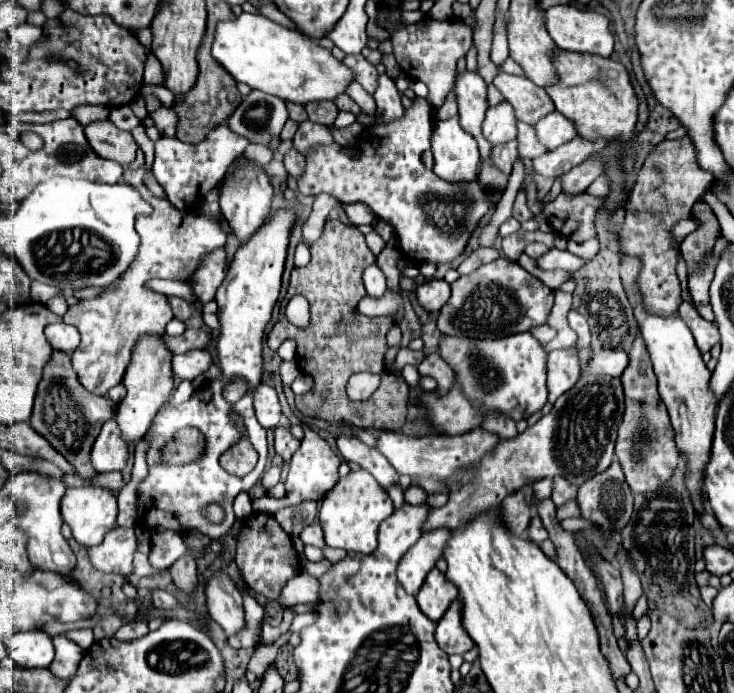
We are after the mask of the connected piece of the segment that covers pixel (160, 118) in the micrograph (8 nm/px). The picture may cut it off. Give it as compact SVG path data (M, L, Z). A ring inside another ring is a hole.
M165 108L155 110L155 112L151 114L151 118L155 120L155 126L159 128L159 132L161 132L163 136L175 138L175 122L177 122L177 116L175 116L173 110L165 110Z

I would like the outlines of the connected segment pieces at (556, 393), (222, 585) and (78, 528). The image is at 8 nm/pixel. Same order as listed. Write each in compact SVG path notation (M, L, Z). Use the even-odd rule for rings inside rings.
M575 348L567 350L553 350L547 356L547 389L548 401L555 404L555 400L571 390L581 376L581 362Z
M213 572L205 584L205 596L211 618L225 630L227 636L243 628L243 598L235 582L225 572Z
M79 486L67 488L65 496L61 498L61 514L63 520L71 526L73 538L83 546L97 546L103 536L117 526L117 498L111 490L99 486Z

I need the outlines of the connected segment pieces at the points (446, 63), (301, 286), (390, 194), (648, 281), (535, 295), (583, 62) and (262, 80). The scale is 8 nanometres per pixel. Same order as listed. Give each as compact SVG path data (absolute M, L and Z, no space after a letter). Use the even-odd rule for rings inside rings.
M399 12L389 14L387 32L391 34L393 42L393 54L401 66L401 70L411 78L411 80L421 80L429 88L429 104L439 106L447 98L453 82L455 82L455 68L457 60L463 58L469 48L473 46L473 28L465 20L433 20L425 16L417 24L409 26L399 26Z
M327 220L323 236L311 244L311 262L305 268L295 268L291 272L289 290L281 302L279 320L267 336L267 344L277 348L283 340L295 338L299 368L315 378L313 394L295 396L295 404L303 416L319 416L325 420L345 420L353 426L365 430L391 430L397 432L405 424L409 386L397 382L397 376L387 374L383 358L387 352L385 334L393 326L393 318L377 316L367 318L355 312L357 302L365 296L363 270L375 262L373 252L365 244L365 236L339 220ZM301 294L311 306L309 328L297 328L285 318L285 306L289 298ZM357 372L377 372L381 374L381 386L365 402L349 400L345 384L349 376Z
M415 98L413 106L407 108L405 116L401 120L381 124L381 126L371 126L363 132L357 148L361 150L359 158L349 158L347 154L341 152L337 144L333 146L321 146L315 148L313 154L307 156L307 170L305 174L297 180L301 194L329 194L337 198L343 204L353 204L353 202L363 202L367 204L375 216L387 220L393 224L397 230L401 250L407 258L415 262L435 262L435 264L447 264L455 260L459 254L463 254L465 244L473 230L477 228L477 222L481 216L485 216L493 204L489 204L489 194L481 190L481 184L467 182L467 184L449 184L435 176L431 170L427 170L421 162L423 150L429 146L431 140L431 106L423 98Z
M691 138L659 142L647 154L647 158L645 158L645 162L643 162L639 174L637 174L637 182L635 182L635 186L631 190L631 198L629 198L629 204L627 204L627 218L623 222L619 242L621 242L621 254L635 254L635 258L639 258L643 262L643 270L639 272L639 282L635 282L635 286L639 286L639 292L643 294L643 308L649 314L661 314L661 316L677 314L679 304L683 302L683 298L681 298L681 282L679 282L677 270L675 270L677 262L679 262L679 248L677 248L677 242L675 242L671 230L681 218L687 218L687 220L693 218L691 216L691 206L711 186L713 186L713 176L703 172L697 166Z
M497 258L481 264L471 274L461 276L451 284L451 298L441 308L437 326L443 334L469 336L469 338L503 338L509 334L531 330L547 322L553 306L553 290L541 280L523 270L517 262Z
M555 46L555 74L559 74L559 82L555 82L547 94L555 108L575 122L579 136L587 140L615 138L621 142L629 142L633 138L637 122L637 96L621 62L593 54L559 50Z
M243 12L237 20L219 22L213 42L213 58L237 82L245 82L251 88L303 106L309 102L335 100L355 82L351 70L347 70L347 66L331 54L331 50L321 48L315 40L271 22L261 14L255 16Z

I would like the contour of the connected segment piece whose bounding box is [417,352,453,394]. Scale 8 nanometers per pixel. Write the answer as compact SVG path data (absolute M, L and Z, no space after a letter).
M437 352L429 354L427 358L423 358L421 364L417 366L417 370L419 370L421 376L425 376L425 374L427 374L427 376L433 376L433 378L437 380L437 388L441 390L441 394L447 392L447 390L453 386L451 368L447 366L447 362L445 362Z

